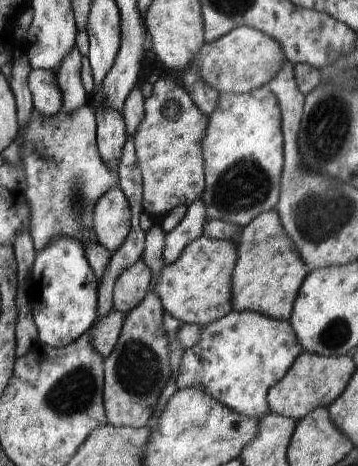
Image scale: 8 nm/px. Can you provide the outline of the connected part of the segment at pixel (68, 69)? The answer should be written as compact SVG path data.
M75 46L71 52L64 56L64 61L60 68L56 70L56 79L62 94L62 110L71 114L76 108L80 108L85 103L90 104L80 79L82 67L81 51Z

